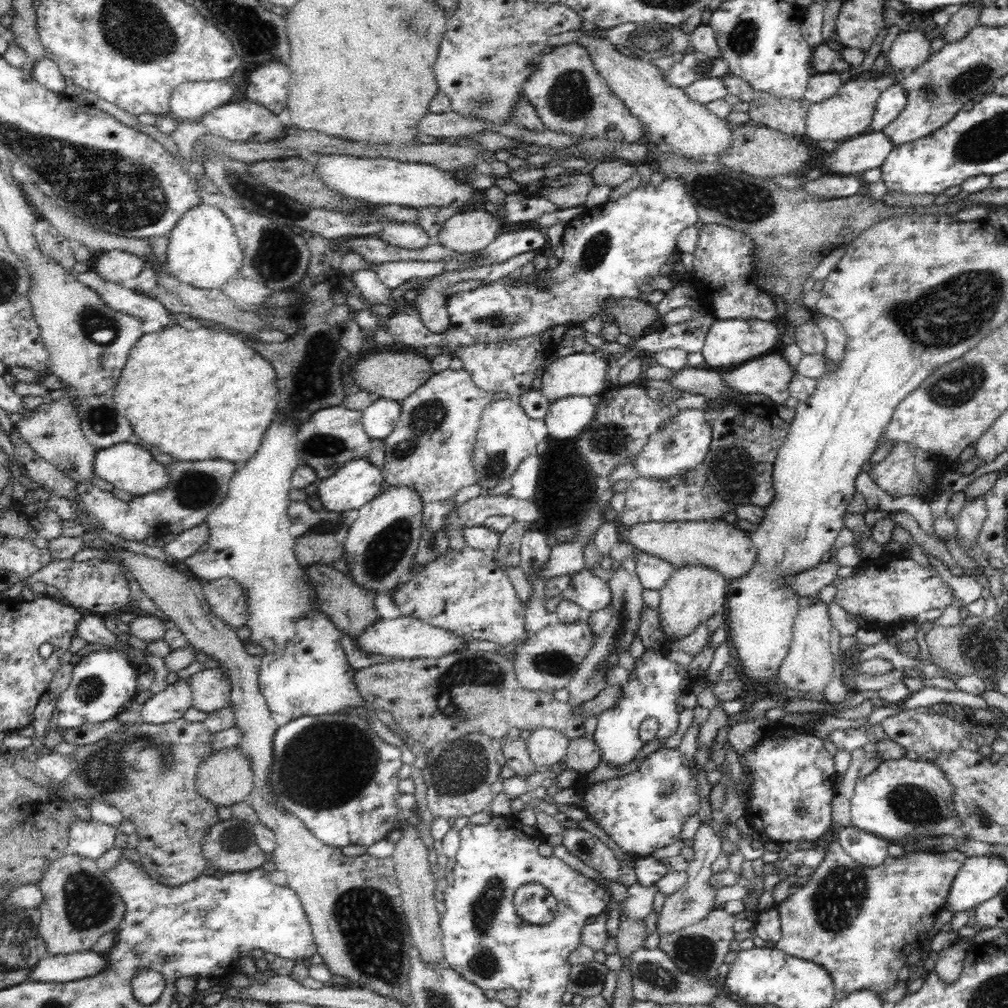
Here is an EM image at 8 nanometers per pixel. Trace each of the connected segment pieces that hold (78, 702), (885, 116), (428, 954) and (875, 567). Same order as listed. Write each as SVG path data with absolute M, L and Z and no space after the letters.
M92 651L73 666L70 684L56 700L54 712L49 718L49 728L65 731L84 723L98 724L114 719L122 706L137 695L138 676L134 665L121 652Z
M900 83L888 86L877 100L877 110L869 131L881 131L886 125L891 124L907 106L906 102L906 89L900 87Z
M404 822L402 836L400 836L400 840L395 840L392 857L395 860L395 876L399 882L403 909L410 927L413 946L420 951L420 957L423 961L429 962L429 964L447 965L446 957L443 956L441 918L434 906L436 882L432 871L430 871L431 862L428 860L428 846L424 845L422 838L420 838L420 830L416 826Z
M905 555L892 558L884 565L874 561L864 562L860 570L851 569L848 575L842 577L839 585L834 602L850 613L860 628L879 628L888 633L914 622L922 612L933 609L942 611L953 602L952 589L934 567L922 567Z

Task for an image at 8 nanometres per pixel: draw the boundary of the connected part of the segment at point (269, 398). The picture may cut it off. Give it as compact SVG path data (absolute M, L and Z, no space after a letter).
M171 324L160 329L160 332L144 334L136 342L136 346L132 348L132 352L128 356L128 364L122 370L121 376L122 380L118 380L118 384L113 391L113 401L116 403L118 411L130 421L134 431L134 439L139 440L148 447L154 447L156 452L160 450L160 453L174 457L176 461L224 460L226 463L244 466L256 455L256 450L258 450L258 446L260 446L268 426L272 424L272 420L274 420L277 414L279 392L273 364L270 364L269 360L266 360L265 357L250 347L246 343L244 336L240 334L233 335L228 330L216 332L214 329L208 328L208 326L196 326L194 329L188 329L180 325Z

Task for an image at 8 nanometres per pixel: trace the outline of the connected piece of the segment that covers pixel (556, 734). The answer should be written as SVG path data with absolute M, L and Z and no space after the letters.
M539 728L533 730L529 736L527 748L536 767L552 766L565 757L570 740L560 731Z

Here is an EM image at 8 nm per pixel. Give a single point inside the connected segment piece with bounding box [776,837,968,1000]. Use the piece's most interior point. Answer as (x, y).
(861, 929)

